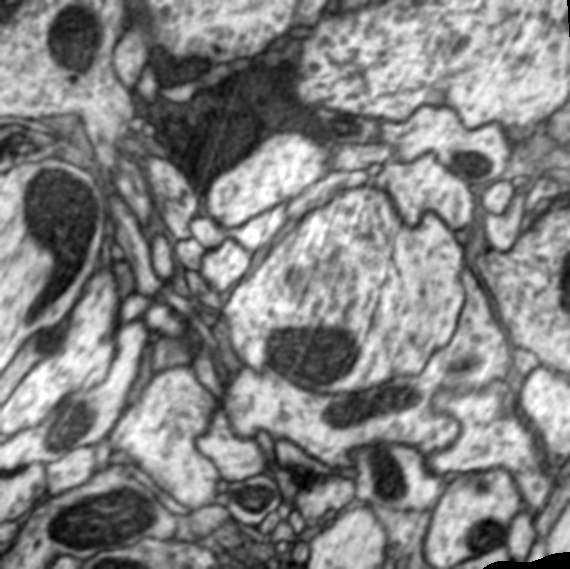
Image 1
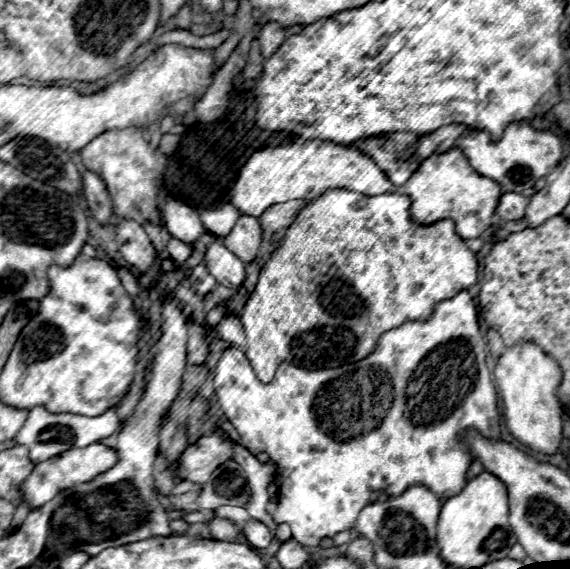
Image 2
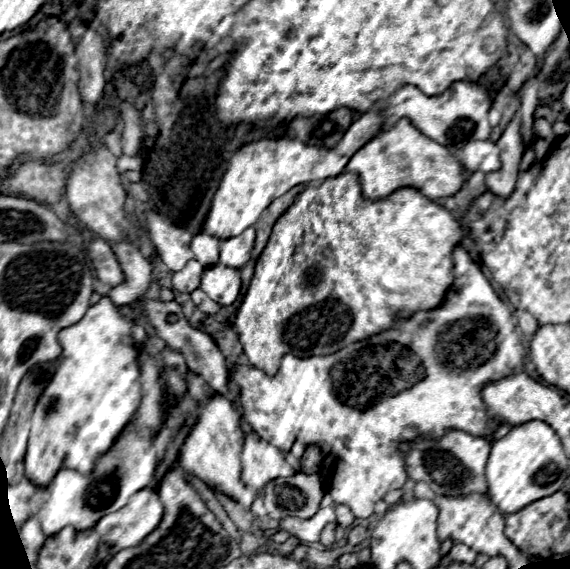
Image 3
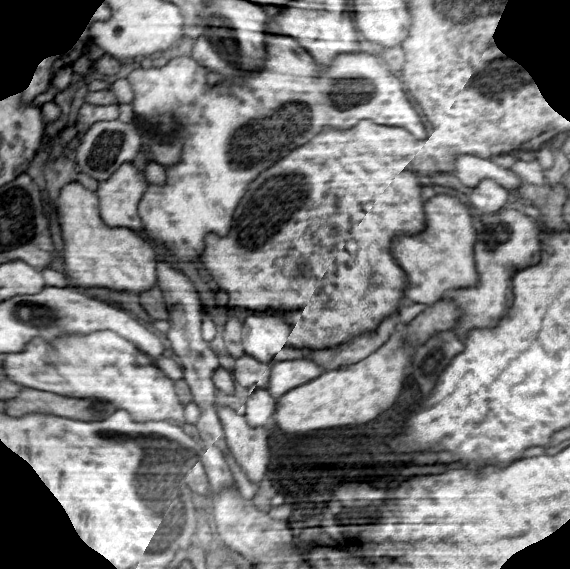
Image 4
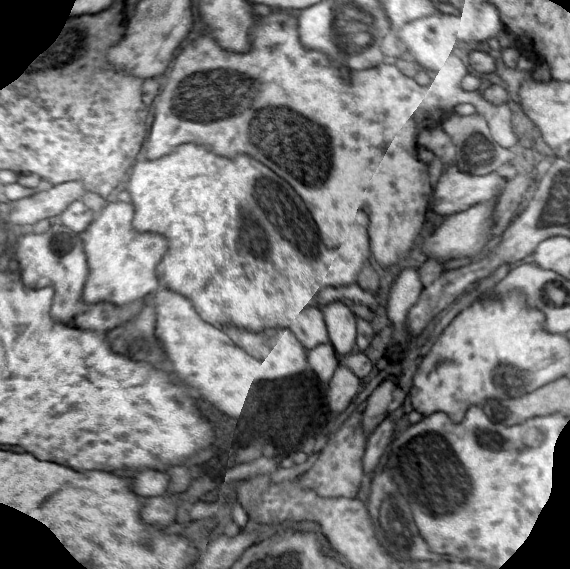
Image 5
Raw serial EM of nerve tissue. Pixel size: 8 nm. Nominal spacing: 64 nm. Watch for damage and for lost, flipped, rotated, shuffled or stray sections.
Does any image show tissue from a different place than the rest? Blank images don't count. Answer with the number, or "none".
none

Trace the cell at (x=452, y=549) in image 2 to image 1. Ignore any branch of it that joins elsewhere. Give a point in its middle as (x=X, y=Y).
(x=471, y=519)

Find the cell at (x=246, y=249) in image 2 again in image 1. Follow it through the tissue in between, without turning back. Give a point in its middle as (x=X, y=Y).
(x=254, y=235)

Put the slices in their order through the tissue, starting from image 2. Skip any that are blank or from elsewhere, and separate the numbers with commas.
2, 5, 3, 4, 1

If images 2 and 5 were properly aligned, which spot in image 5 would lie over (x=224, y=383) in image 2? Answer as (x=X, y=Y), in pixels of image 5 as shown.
(x=405, y=244)

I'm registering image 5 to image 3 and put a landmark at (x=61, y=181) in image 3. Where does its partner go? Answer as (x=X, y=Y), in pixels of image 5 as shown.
(x=339, y=514)

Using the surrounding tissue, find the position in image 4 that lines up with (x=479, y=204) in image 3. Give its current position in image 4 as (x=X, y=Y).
(x=446, y=176)

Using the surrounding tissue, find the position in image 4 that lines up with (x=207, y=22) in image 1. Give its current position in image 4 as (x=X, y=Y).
(x=400, y=528)

